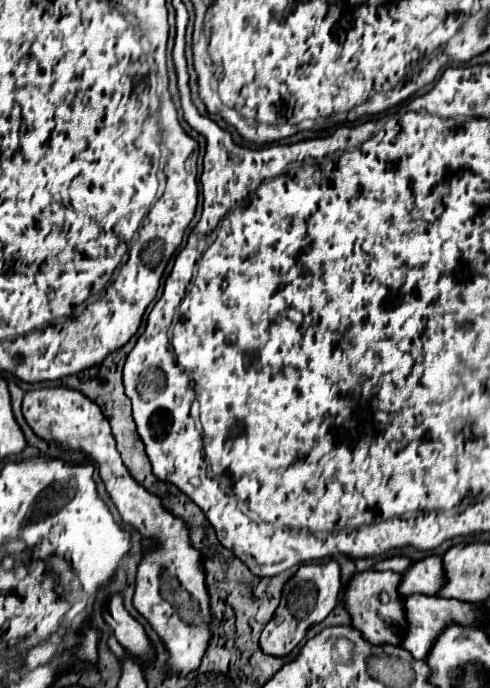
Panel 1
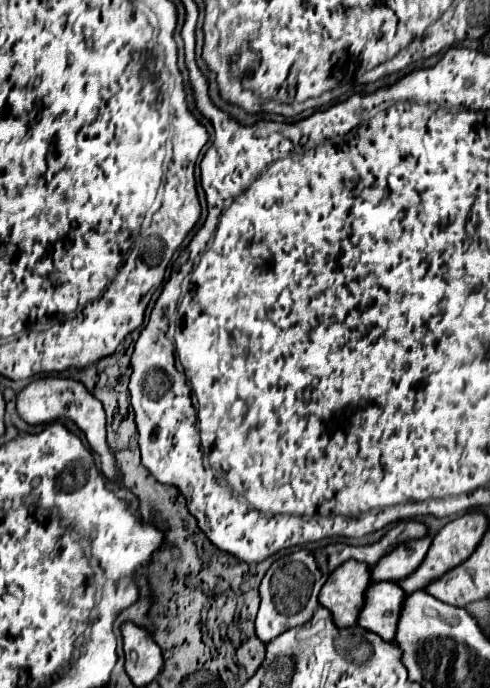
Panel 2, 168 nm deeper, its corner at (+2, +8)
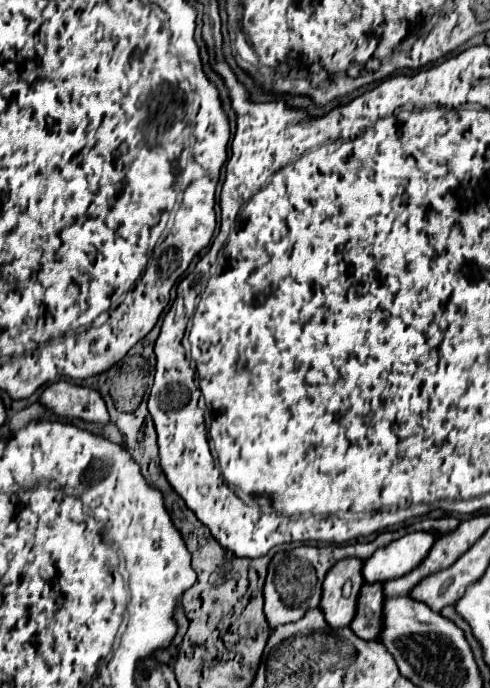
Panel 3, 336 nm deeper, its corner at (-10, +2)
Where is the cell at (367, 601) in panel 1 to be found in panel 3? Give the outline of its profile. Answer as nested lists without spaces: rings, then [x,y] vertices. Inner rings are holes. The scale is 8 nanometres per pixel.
[[[348,558],[340,560],[326,576],[322,588],[320,608],[326,612],[326,622],[330,628],[338,630],[350,626],[356,616],[358,592],[364,584],[362,576],[362,560]]]

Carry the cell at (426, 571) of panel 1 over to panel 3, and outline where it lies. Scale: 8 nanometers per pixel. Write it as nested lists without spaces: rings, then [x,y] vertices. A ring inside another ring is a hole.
[[[412,532],[378,548],[368,560],[364,560],[364,580],[368,584],[388,582],[412,572],[428,556],[434,540],[436,538],[430,532]]]

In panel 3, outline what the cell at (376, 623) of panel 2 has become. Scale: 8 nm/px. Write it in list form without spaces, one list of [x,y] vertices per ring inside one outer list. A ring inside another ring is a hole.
[[[364,584],[360,592],[358,612],[350,628],[362,640],[378,640],[384,624],[384,586],[382,584]]]

